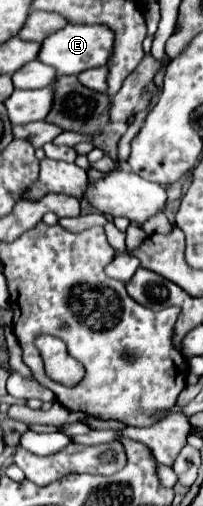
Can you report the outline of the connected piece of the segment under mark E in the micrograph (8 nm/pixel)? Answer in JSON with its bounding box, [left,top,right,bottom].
[38,25,114,75]

